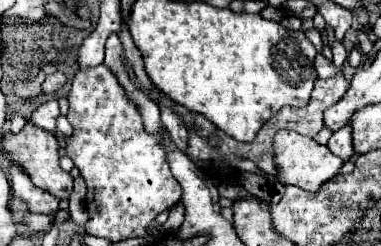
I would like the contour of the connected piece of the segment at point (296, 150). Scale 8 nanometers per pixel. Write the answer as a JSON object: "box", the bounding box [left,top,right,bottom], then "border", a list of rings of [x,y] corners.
{"box":[273,130,345,192],"border":[[[279,130],[275,134],[275,142],[273,142],[273,148],[275,148],[275,160],[277,160],[277,166],[279,166],[279,176],[277,180],[283,182],[283,184],[293,184],[293,186],[299,186],[303,190],[309,190],[309,192],[315,192],[319,190],[319,186],[327,180],[331,180],[333,176],[339,174],[341,166],[345,164],[343,158],[331,154],[331,150],[323,144],[317,144],[313,138],[307,138],[295,130]]]}

